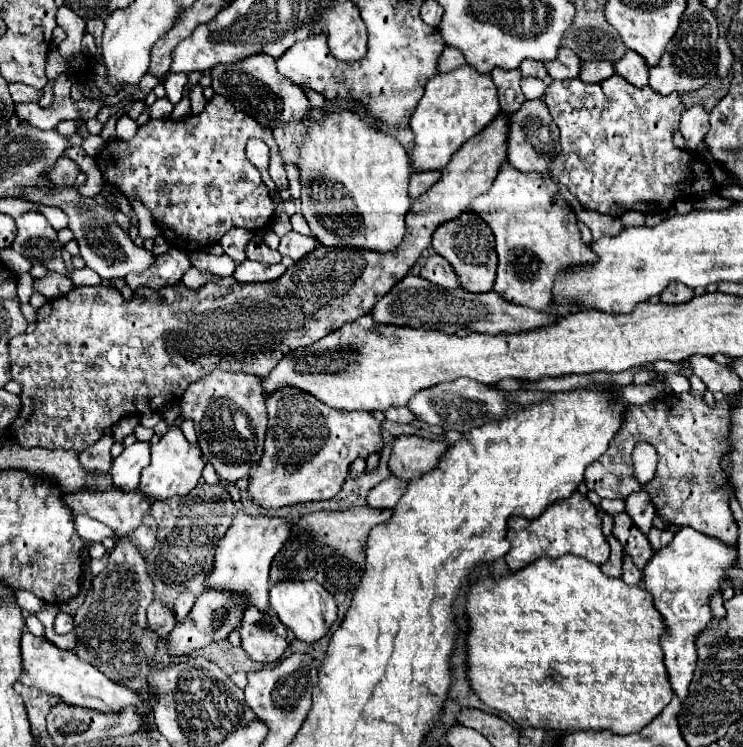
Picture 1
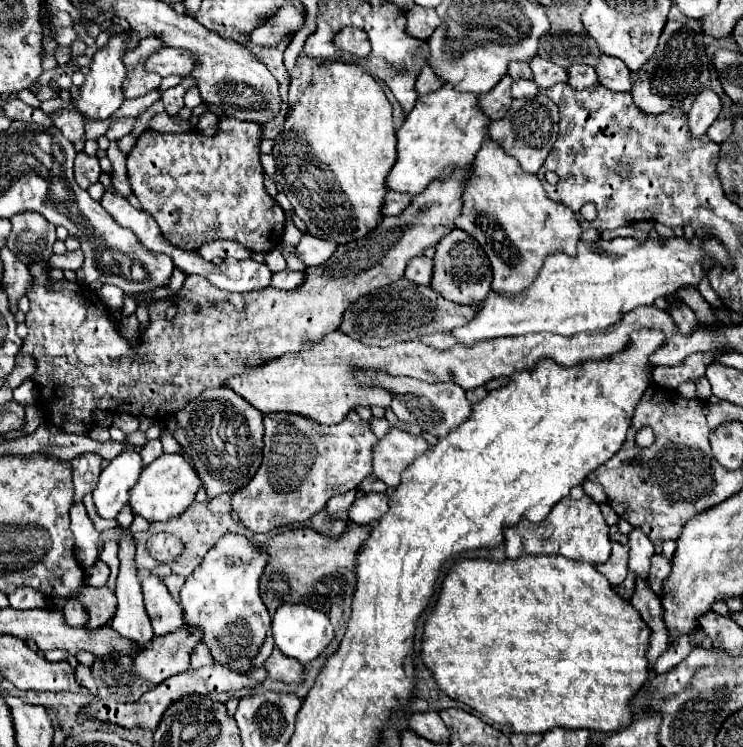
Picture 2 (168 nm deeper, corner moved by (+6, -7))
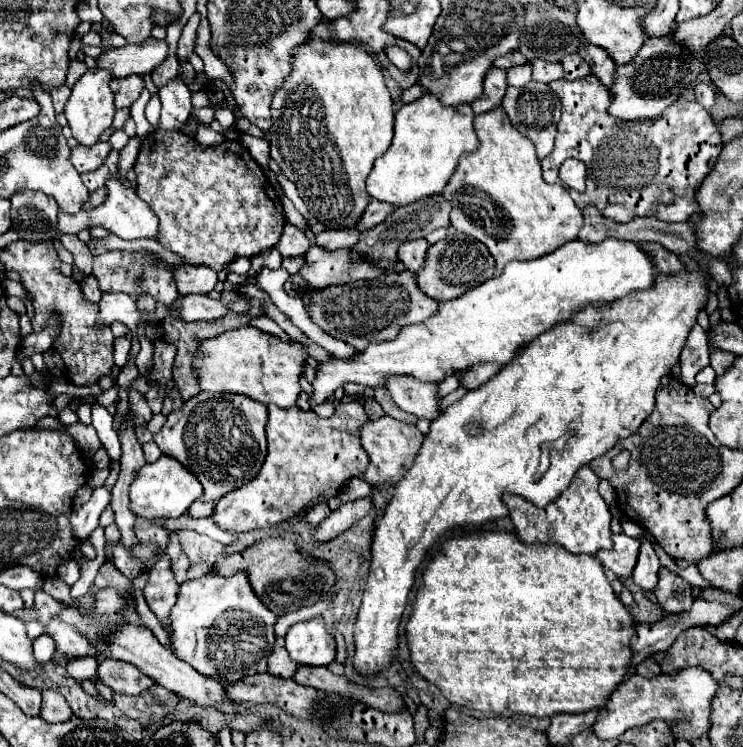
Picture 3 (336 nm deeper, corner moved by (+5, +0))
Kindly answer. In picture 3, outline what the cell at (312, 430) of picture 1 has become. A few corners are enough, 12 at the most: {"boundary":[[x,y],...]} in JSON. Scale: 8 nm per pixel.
{"boundary":[[267,408],[255,480],[215,504],[239,534],[299,516],[369,466],[367,414]]}

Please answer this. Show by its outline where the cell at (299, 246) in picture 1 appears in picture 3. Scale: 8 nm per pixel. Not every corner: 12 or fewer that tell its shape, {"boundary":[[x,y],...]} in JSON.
{"boundary":[[327,230],[317,244],[327,250],[351,248],[359,230]]}

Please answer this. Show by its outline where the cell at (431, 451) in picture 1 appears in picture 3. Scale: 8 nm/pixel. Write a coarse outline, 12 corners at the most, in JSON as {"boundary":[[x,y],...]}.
{"boundary":[[367,420],[361,446],[371,486],[397,484],[423,444],[415,424]]}

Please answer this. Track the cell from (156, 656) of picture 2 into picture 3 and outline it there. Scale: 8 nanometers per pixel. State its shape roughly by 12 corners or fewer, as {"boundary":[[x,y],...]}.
{"boundary":[[113,658],[99,664],[95,680],[113,692],[137,696],[155,684],[133,664]]}

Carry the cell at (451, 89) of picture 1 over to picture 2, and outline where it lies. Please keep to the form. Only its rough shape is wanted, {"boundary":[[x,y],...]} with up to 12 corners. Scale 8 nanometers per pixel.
{"boundary":[[474,93],[420,95],[386,185],[418,195],[488,139]]}

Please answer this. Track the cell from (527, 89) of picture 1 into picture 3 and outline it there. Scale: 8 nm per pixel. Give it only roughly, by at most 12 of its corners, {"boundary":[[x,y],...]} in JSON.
{"boundary":[[531,64],[507,70],[507,84],[523,88],[531,80]]}

